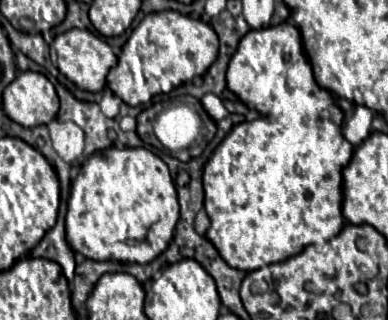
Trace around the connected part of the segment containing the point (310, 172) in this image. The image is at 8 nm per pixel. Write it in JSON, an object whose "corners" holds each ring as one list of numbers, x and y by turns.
{"corners":[[282,22,278,26,270,26,270,28,262,28,262,30,250,30,238,44,230,66,228,66,228,88,252,110,260,112,260,118,252,121,244,121,242,124,236,124,228,136,220,142,220,146,214,150,214,154,210,156,210,160,204,164,204,176,202,176,202,184,204,189,204,208,210,216,210,228,206,232,206,238,216,246,216,250,220,252,220,256,238,270,244,272,252,272,258,270,266,264,274,264,274,262,282,262,290,256,300,254,306,246,318,242,318,240,330,240,332,236,336,236,342,228,344,228,344,216,342,216,342,168,350,162,354,146,344,138,342,134,342,124,344,124,344,112,336,106,334,96,326,90,320,88,312,76,312,68,310,62,306,58,306,54,302,52,302,36,300,30,294,24]]}

